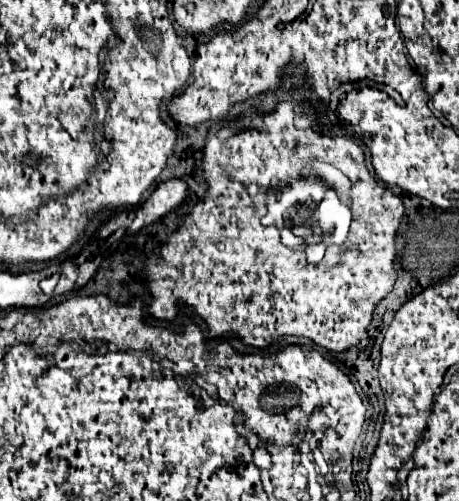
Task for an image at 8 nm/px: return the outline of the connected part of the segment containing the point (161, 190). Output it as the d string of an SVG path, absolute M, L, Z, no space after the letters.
M168 180L158 184L146 202L134 210L134 224L138 228L158 222L166 212L176 208L186 196L186 184L182 180Z

